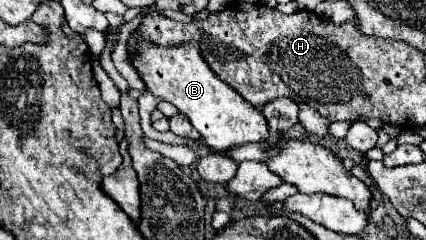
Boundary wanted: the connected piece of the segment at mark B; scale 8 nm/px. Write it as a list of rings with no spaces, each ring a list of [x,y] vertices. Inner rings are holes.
[[[129,39],[127,47],[133,45],[139,47],[139,55],[135,57],[133,67],[139,71],[141,79],[145,81],[145,87],[153,91],[157,97],[173,103],[201,133],[205,145],[211,151],[225,153],[227,149],[233,149],[237,145],[259,143],[269,139],[267,123],[261,111],[249,105],[235,89],[231,89],[227,83],[217,79],[217,75],[211,73],[207,63],[201,59],[197,43],[183,43],[165,49],[153,43]]]

